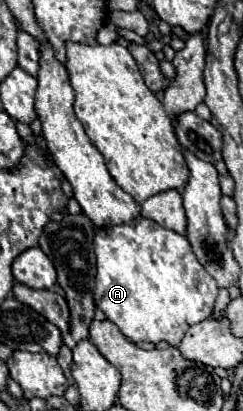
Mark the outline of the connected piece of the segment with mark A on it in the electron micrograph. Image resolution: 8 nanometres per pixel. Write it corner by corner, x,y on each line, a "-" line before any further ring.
136,217
134,223
96,229
94,251
94,303
128,341
166,341
178,347
188,327
212,313
218,295
216,281
192,255
192,247
184,235
176,235
150,219

